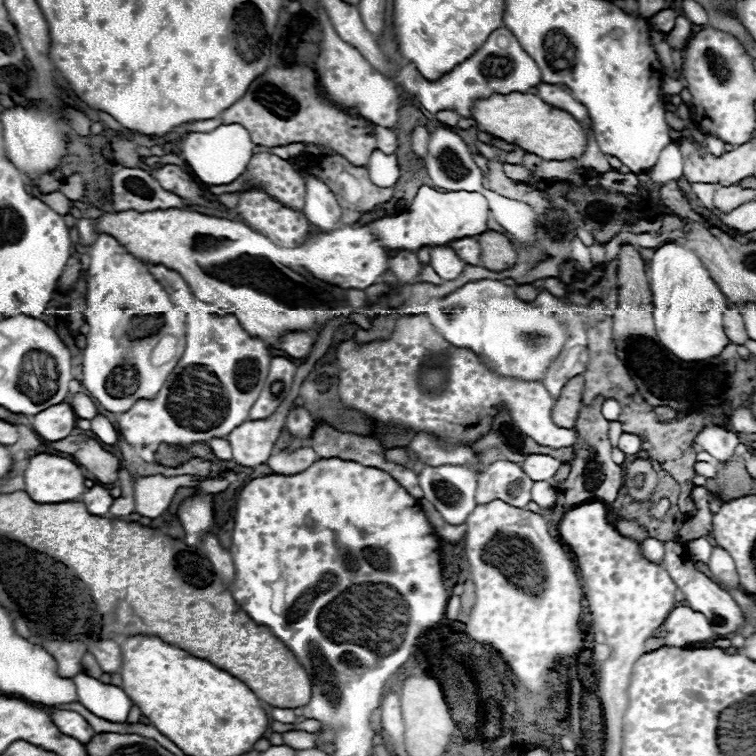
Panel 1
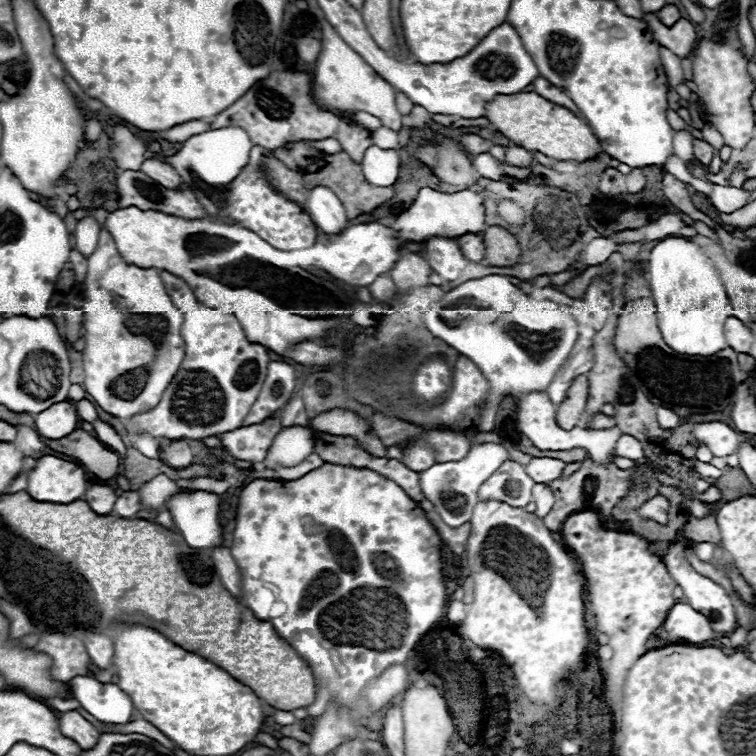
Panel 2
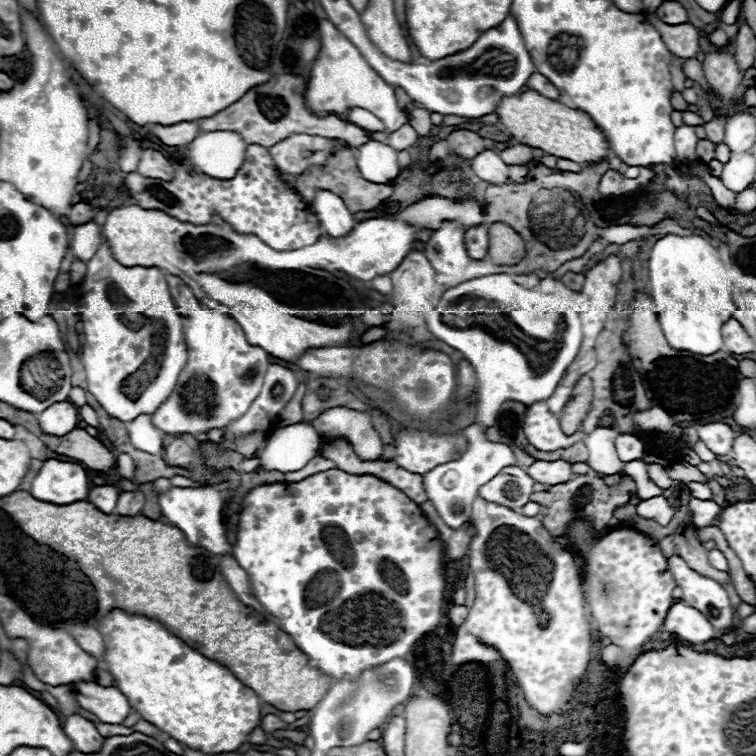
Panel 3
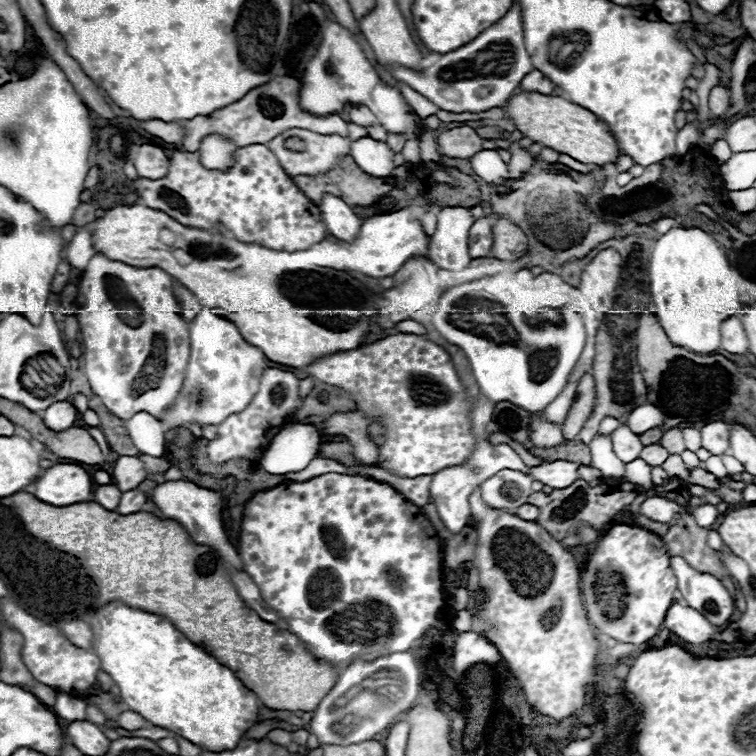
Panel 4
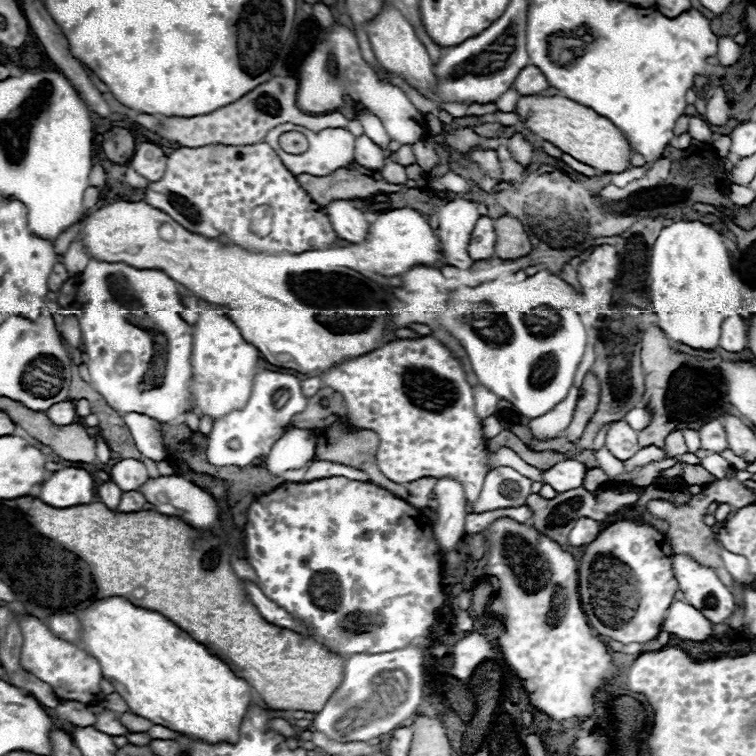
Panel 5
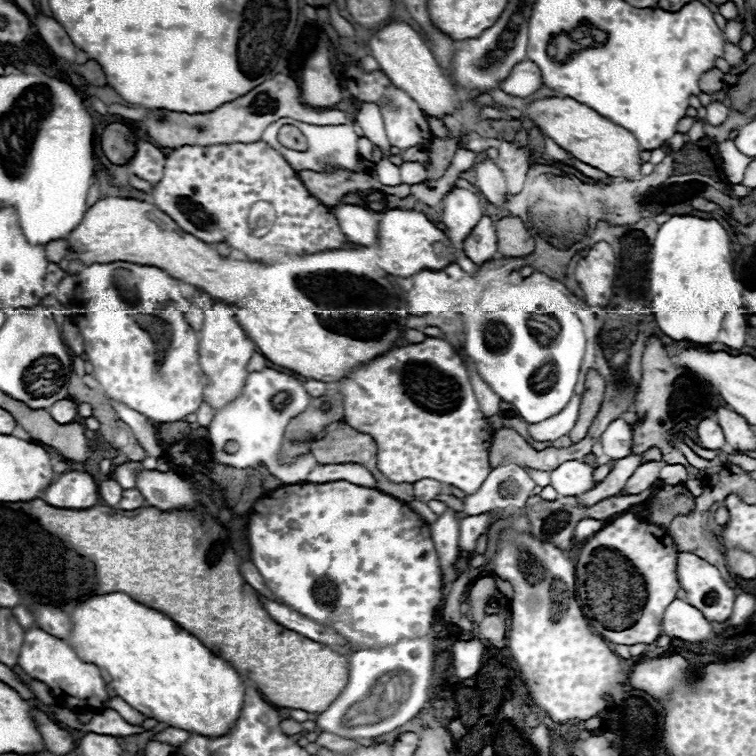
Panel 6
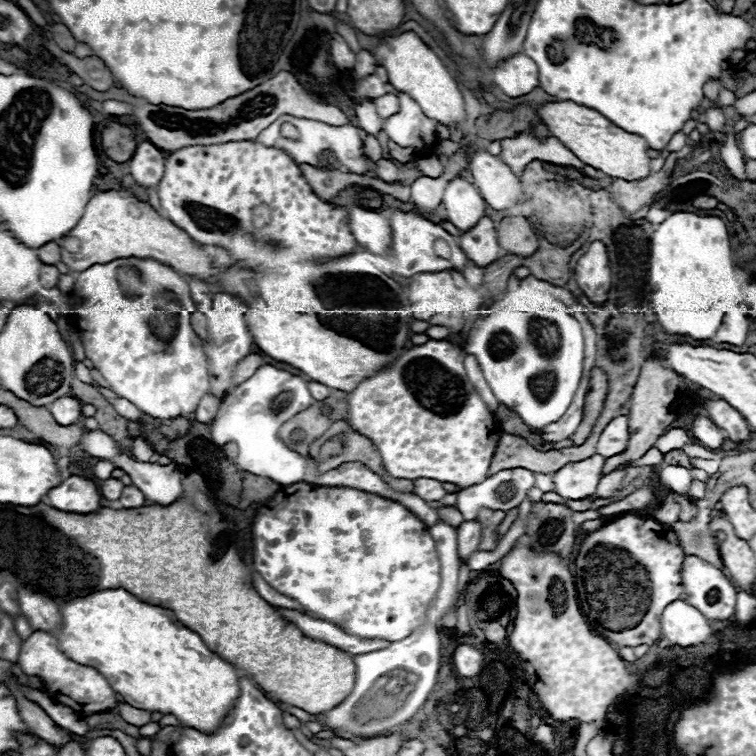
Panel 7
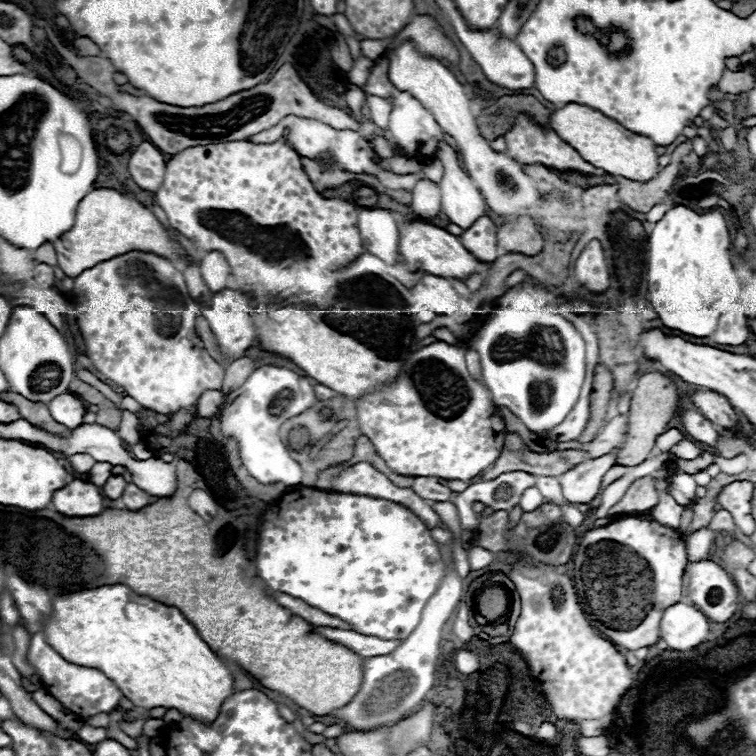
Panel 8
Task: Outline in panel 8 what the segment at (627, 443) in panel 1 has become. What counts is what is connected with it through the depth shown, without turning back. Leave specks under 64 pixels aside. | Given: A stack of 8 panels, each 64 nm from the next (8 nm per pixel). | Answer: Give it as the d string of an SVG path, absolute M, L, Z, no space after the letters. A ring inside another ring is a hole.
M616 416L612 420L608 420L606 426L598 432L598 438L594 438L594 442L588 444L586 460L600 458L600 456L608 454L610 450L614 450L616 446L622 446L624 434L626 434L626 418L624 416Z

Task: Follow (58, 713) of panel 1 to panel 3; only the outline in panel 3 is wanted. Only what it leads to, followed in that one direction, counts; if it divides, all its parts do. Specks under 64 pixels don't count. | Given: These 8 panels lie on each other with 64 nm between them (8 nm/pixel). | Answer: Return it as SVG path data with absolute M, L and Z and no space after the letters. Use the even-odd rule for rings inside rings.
M76 714L68 716L64 720L64 734L72 740L74 748L82 754L96 754L102 750L104 736L100 736L96 726L82 716Z

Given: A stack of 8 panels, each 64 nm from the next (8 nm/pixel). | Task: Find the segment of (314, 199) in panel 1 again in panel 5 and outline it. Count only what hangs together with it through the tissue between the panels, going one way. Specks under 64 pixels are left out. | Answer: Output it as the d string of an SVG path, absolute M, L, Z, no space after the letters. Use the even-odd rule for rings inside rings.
M336 200L330 206L326 206L324 210L328 212L330 222L342 240L358 244L368 238L370 218L366 216L366 212L354 208L346 200Z

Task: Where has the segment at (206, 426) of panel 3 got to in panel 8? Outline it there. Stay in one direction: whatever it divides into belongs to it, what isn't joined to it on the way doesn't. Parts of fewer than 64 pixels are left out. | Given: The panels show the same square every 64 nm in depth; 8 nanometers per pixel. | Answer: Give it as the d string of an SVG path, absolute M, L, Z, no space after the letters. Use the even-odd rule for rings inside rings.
M220 290L212 296L210 304L202 308L202 316L210 322L218 346L226 356L238 358L252 346L256 332L246 294L238 290Z

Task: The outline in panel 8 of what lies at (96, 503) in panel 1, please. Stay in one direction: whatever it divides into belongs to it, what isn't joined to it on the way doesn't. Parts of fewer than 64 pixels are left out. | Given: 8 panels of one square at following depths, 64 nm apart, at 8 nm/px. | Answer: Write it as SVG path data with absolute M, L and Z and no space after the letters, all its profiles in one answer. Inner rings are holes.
M112 474L112 476L108 478L108 482L104 484L102 492L104 492L104 496L108 496L108 498L118 498L118 496L122 496L126 484L128 484L128 482L124 480L122 474Z

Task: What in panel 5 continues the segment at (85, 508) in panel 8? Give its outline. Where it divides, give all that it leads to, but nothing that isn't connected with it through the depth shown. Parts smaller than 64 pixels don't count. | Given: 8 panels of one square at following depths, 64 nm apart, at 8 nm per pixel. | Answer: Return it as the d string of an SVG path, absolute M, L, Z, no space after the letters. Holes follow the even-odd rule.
M62 468L42 484L38 498L54 508L82 506L94 502L96 484L82 468Z

